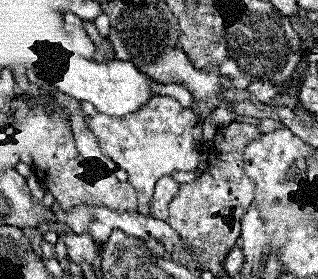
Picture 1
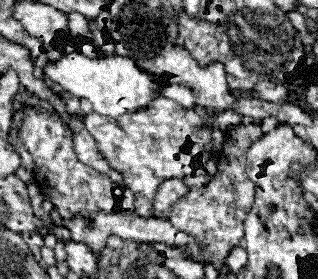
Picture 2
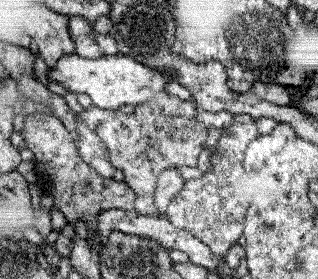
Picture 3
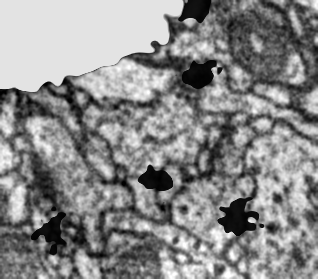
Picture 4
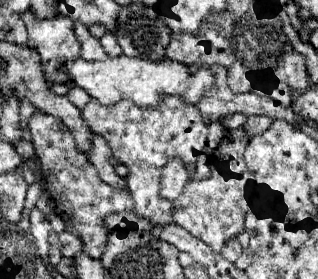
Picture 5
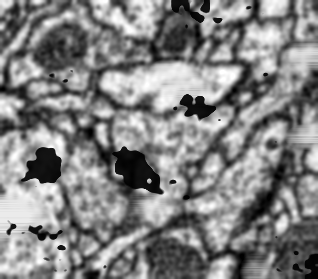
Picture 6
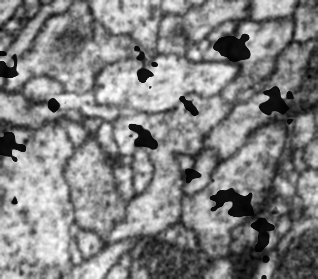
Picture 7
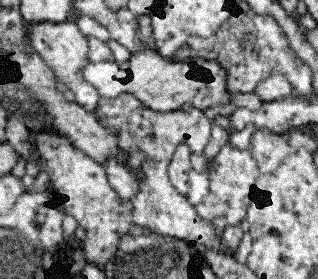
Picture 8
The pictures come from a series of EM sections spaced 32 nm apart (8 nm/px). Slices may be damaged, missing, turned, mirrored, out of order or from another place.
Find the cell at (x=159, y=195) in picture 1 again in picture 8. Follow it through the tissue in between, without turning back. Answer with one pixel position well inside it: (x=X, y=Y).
(x=180, y=167)

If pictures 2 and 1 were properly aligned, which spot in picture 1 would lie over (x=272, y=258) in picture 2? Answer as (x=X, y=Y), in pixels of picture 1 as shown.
(x=269, y=250)

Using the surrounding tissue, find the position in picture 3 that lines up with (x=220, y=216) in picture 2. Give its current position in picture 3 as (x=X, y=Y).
(x=217, y=214)

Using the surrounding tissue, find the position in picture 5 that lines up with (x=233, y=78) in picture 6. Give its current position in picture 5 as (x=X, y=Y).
(x=85, y=76)

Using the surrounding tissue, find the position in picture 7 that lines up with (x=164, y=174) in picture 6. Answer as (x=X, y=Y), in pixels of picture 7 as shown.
(x=162, y=170)

